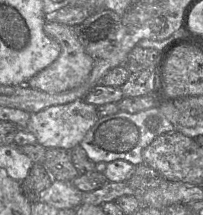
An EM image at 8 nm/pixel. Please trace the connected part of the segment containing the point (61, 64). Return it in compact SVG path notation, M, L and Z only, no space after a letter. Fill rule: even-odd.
M47 16L44 31L59 43L61 52L52 64L31 77L26 85L47 93L61 93L81 85L88 78L95 60L82 46L77 36L77 28L56 22Z

